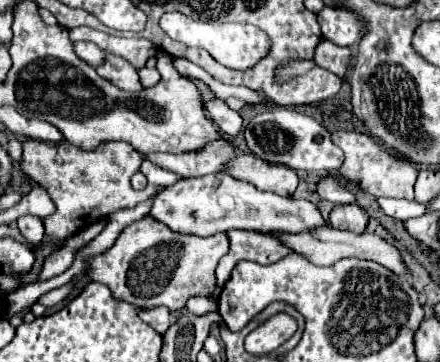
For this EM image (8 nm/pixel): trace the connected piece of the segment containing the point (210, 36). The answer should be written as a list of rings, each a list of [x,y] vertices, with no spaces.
[[[198,22],[206,50],[224,66],[246,70],[268,52],[268,36],[252,24],[210,24]]]

